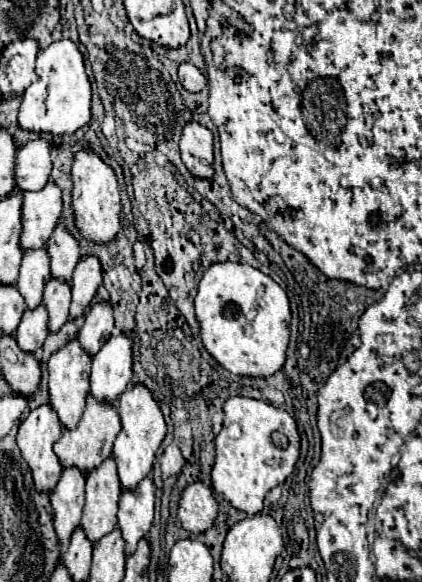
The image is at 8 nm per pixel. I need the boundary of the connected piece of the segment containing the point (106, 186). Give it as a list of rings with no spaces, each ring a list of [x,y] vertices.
[[[82,150],[74,156],[72,166],[72,212],[74,224],[80,234],[94,244],[108,244],[116,238],[120,230],[120,188],[114,176],[114,170],[94,152]]]

